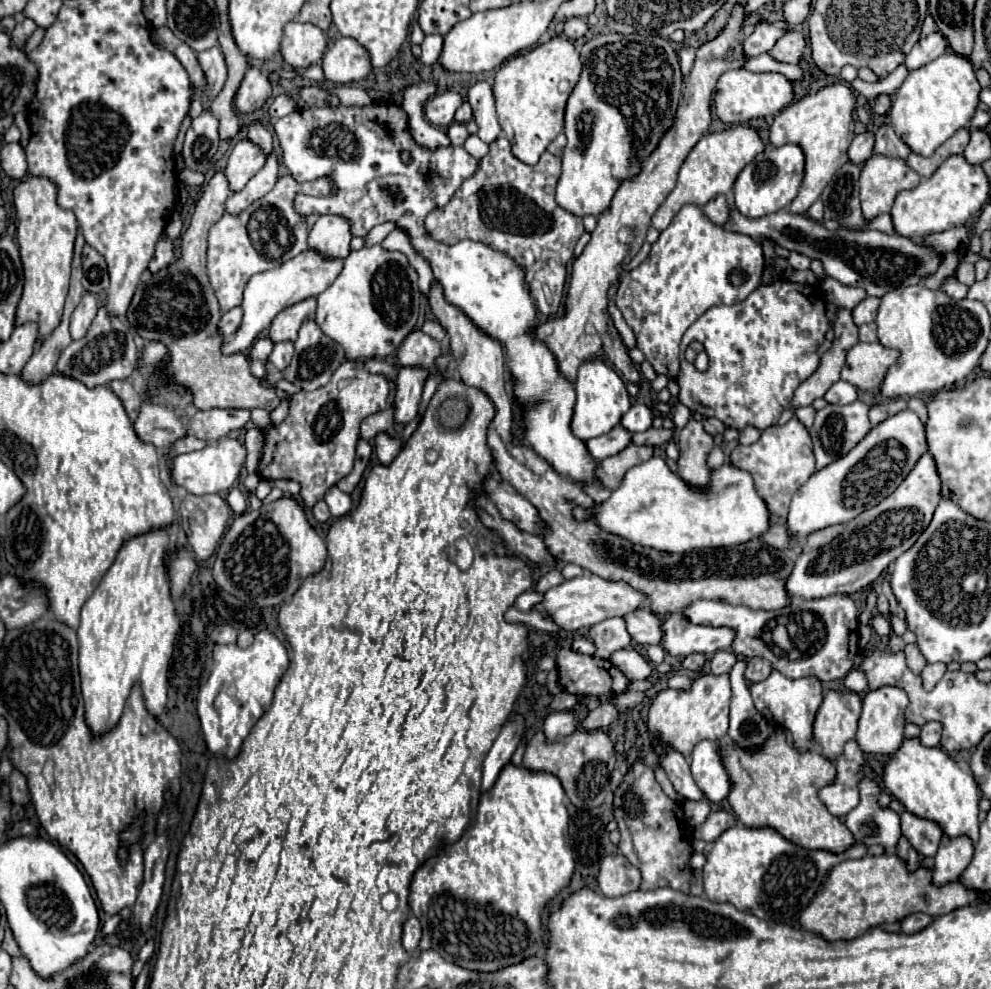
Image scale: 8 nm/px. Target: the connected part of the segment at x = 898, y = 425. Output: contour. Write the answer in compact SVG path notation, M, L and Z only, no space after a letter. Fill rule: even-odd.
M902 410L896 416L880 422L858 442L854 450L830 466L814 472L794 494L786 518L790 538L804 540L816 530L850 522L864 510L874 508L902 484L918 458L926 452L924 424L912 410Z

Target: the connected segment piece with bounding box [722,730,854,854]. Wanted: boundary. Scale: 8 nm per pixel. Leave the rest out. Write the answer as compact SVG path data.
M778 730L772 732L764 748L756 754L730 744L722 746L722 758L732 780L728 804L746 828L770 826L786 840L806 850L830 850L834 854L842 854L854 846L854 836L846 824L832 816L818 798L818 790L836 780L836 766L822 754L814 750L806 754L796 752L786 744L784 734Z

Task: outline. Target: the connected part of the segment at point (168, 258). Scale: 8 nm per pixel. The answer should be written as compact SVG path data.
M162 232L162 236L156 242L156 254L154 254L154 258L150 260L150 266L148 266L150 272L158 272L160 268L166 268L174 260L174 242L164 234L166 232Z

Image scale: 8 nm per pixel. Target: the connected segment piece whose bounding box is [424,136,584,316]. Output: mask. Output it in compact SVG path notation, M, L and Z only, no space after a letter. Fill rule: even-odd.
M500 136L496 142L490 144L490 152L480 160L478 172L472 178L462 182L462 186L454 192L454 198L446 206L434 208L424 220L426 232L438 242L454 244L464 238L470 238L470 240L484 242L484 244L492 246L494 250L502 250L508 256L512 256L520 266L526 268L526 282L536 298L538 310L544 316L556 316L560 310L560 302L564 296L564 284L566 284L566 276L568 276L566 266L572 258L578 238L584 234L582 218L566 212L554 200L556 184L558 184L558 178L562 172L560 168L562 168L560 158L550 152L544 152L540 162L534 166L520 162L518 158L514 158L514 154L510 150L510 142L504 136Z

